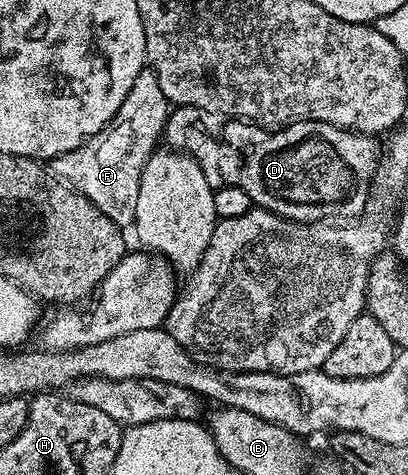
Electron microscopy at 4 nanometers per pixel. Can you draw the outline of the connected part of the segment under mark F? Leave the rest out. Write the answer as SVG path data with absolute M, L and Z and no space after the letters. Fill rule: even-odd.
M150 69L140 71L111 121L98 133L86 139L81 147L75 147L73 151L63 151L61 155L55 156L50 163L51 174L73 187L79 195L85 195L95 207L102 209L102 213L106 213L106 217L110 217L110 221L114 221L117 227L131 228L136 217L138 185L142 179L144 162L149 157L152 149L150 147L156 143L156 134L159 136L164 130L164 124L168 122L169 110L168 98L162 93L162 85L158 85L156 74Z

